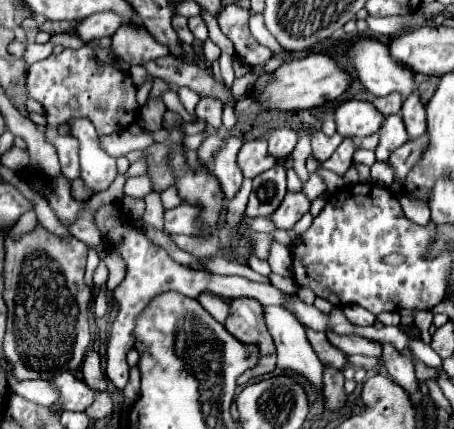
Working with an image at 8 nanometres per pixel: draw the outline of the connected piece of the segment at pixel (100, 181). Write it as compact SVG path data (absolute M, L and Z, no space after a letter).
M70 118L68 120L68 136L76 138L80 144L80 180L84 186L98 194L102 190L108 190L108 186L118 176L116 158L106 154L100 146L100 136L96 134L92 122L86 118Z

